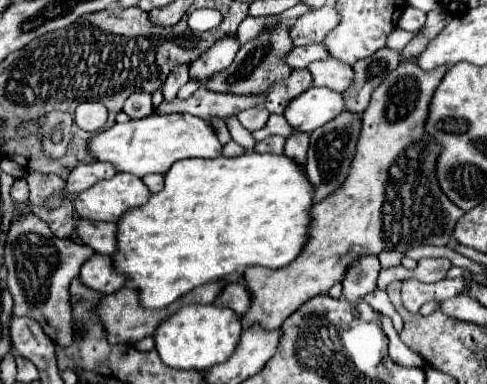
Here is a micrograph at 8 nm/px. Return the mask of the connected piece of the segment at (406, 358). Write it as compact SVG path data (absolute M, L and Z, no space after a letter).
M381 314L379 318L381 318L381 328L383 328L383 332L385 332L387 338L389 338L389 356L391 356L391 360L393 360L395 364L399 364L399 366L415 366L415 368L427 366L421 356L417 356L413 350L409 350L409 348L401 342L399 334L395 332L395 328L393 328L393 324L391 324L391 318L389 318L389 316L383 316L383 314Z

